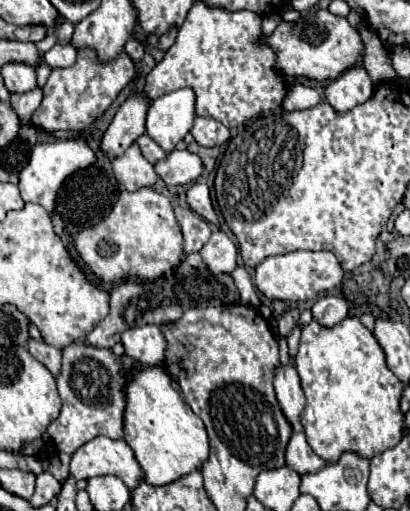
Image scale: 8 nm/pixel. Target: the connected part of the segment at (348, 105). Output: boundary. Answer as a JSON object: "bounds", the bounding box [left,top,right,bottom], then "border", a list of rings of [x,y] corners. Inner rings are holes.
{"bounds":[324,66,376,112],"border":[[[358,66],[346,70],[340,78],[330,82],[324,90],[324,98],[328,104],[332,104],[332,108],[336,108],[336,112],[350,112],[356,104],[368,102],[374,88],[376,86],[372,84],[368,72]]]}

